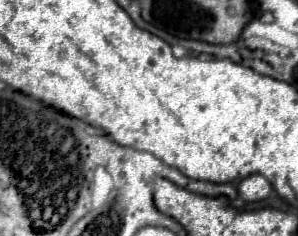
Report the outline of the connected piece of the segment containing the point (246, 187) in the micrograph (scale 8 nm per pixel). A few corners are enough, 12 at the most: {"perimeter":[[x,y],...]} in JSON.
{"perimeter":[[250,175],[238,183],[246,201],[262,201],[272,185],[262,175]]}

